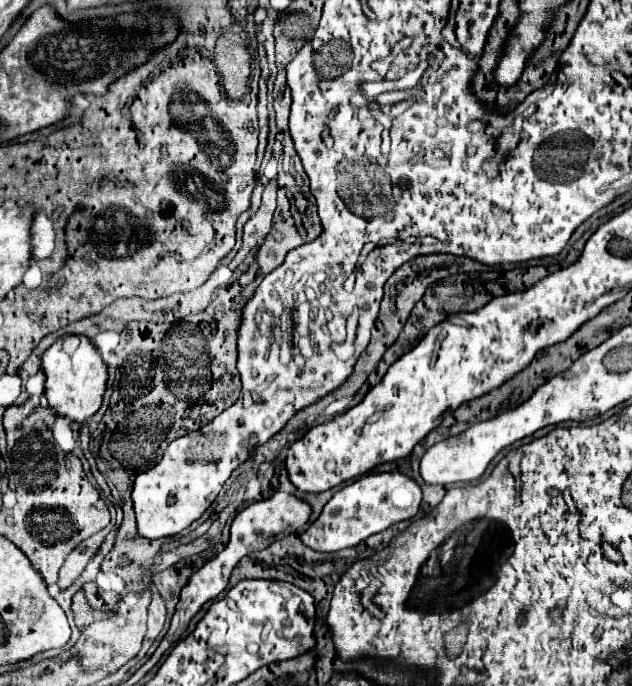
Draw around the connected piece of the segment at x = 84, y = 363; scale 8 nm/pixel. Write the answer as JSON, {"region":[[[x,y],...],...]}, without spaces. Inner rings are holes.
{"region":[[[80,337],[80,347],[68,355],[62,349],[62,339],[58,339],[52,347],[48,347],[42,355],[42,371],[46,375],[46,385],[44,385],[44,395],[48,399],[50,409],[54,409],[56,415],[68,417],[72,421],[86,421],[92,417],[100,405],[102,405],[102,395],[106,391],[106,363],[102,355],[96,351],[96,347],[90,343],[88,337]]]}

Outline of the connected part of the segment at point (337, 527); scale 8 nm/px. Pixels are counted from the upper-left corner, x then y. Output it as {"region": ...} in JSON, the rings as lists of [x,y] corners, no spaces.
{"region":[[[398,471],[370,473],[336,491],[336,495],[324,505],[320,517],[302,533],[302,541],[310,549],[322,553],[354,547],[364,539],[368,539],[370,535],[414,517],[418,513],[420,503],[422,503],[422,489],[412,477]]]}

